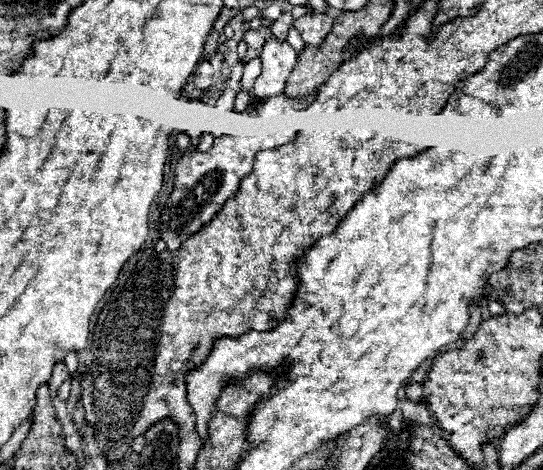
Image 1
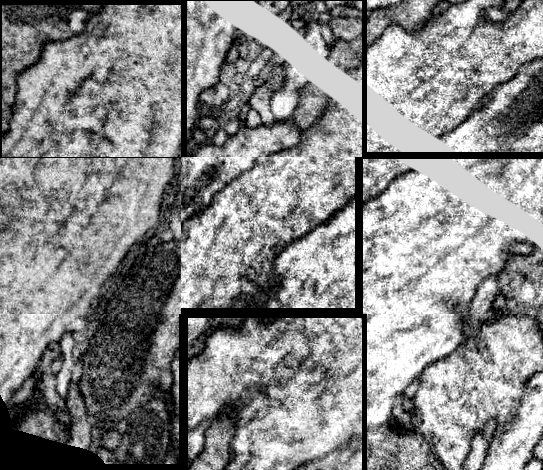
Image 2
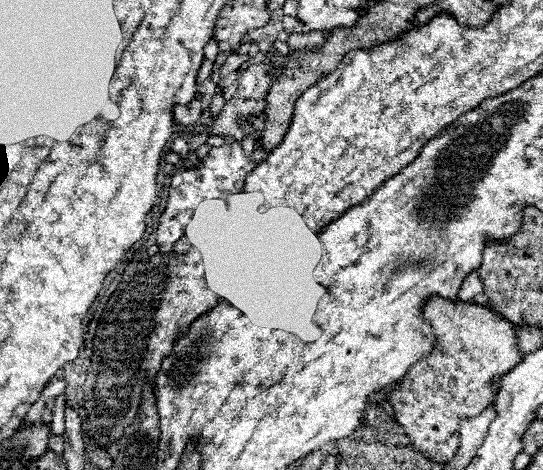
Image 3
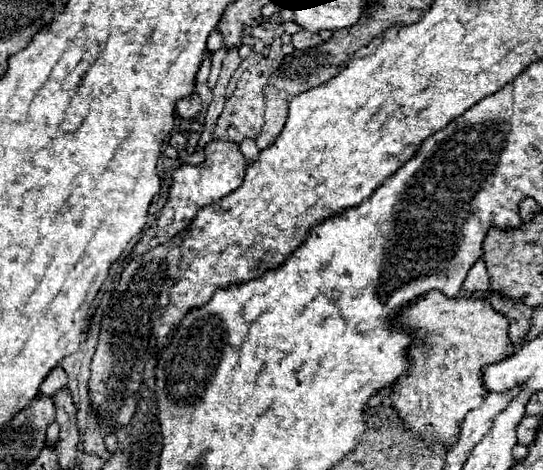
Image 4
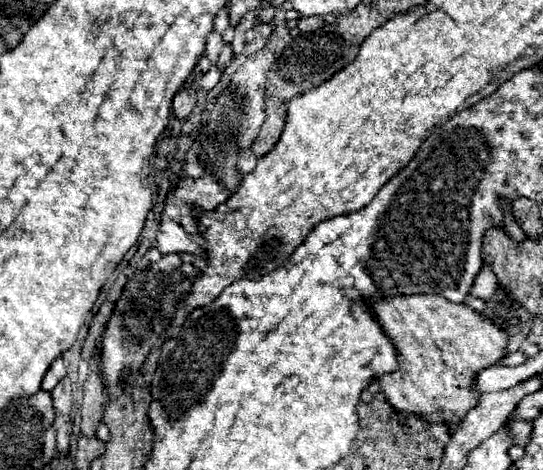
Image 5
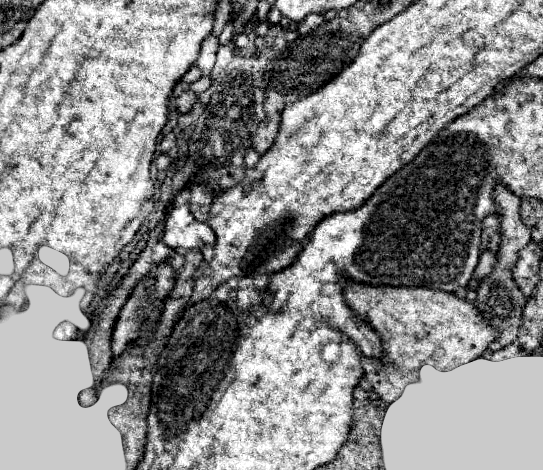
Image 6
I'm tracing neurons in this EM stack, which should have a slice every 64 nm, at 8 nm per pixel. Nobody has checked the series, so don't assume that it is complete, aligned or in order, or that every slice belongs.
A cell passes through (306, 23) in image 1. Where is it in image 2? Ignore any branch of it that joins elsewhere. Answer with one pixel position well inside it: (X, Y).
(345, 28)

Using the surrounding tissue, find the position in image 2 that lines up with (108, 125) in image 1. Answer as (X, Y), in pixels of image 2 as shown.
(123, 111)

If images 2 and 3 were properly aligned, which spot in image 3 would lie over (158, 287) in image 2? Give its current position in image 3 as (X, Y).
(144, 300)

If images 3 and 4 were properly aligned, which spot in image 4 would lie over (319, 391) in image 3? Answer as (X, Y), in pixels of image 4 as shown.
(327, 401)

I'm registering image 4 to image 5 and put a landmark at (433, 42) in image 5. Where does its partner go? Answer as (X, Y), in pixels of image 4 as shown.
(434, 42)

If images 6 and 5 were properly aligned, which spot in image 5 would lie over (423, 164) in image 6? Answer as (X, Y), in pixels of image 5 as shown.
(420, 164)

